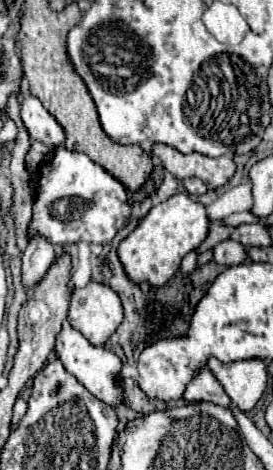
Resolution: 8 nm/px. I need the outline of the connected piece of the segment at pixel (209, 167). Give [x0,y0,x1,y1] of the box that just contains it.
[149,145,235,189]

